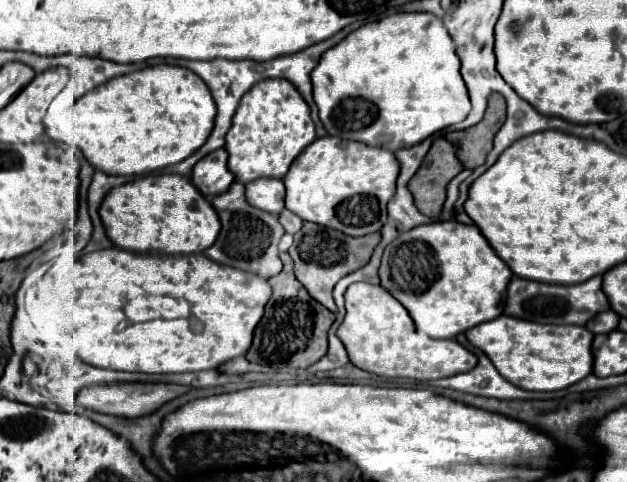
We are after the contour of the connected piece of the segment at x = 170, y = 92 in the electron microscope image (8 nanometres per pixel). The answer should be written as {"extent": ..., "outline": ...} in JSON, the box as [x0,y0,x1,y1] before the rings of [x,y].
{"extent":[75,66,215,176],"outline":[[[151,66],[125,76],[117,76],[97,90],[81,96],[75,106],[75,134],[79,138],[77,146],[83,156],[91,162],[95,170],[105,170],[115,176],[135,176],[145,172],[155,172],[173,164],[183,162],[195,150],[199,150],[213,130],[215,102],[207,84],[191,70],[181,66]]]}

